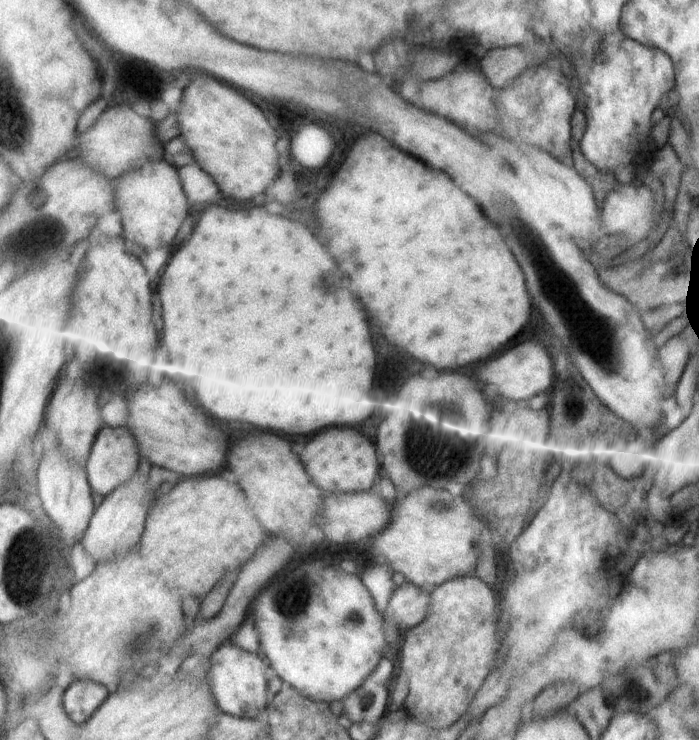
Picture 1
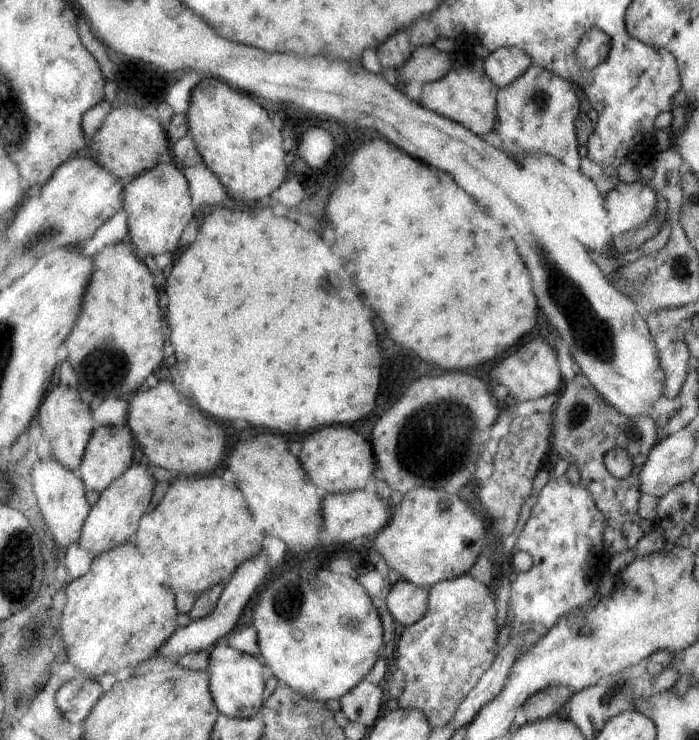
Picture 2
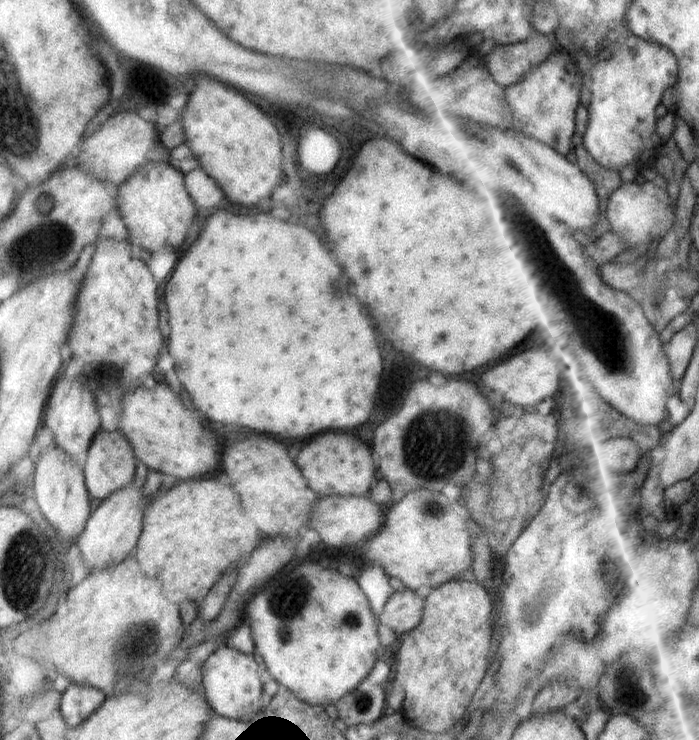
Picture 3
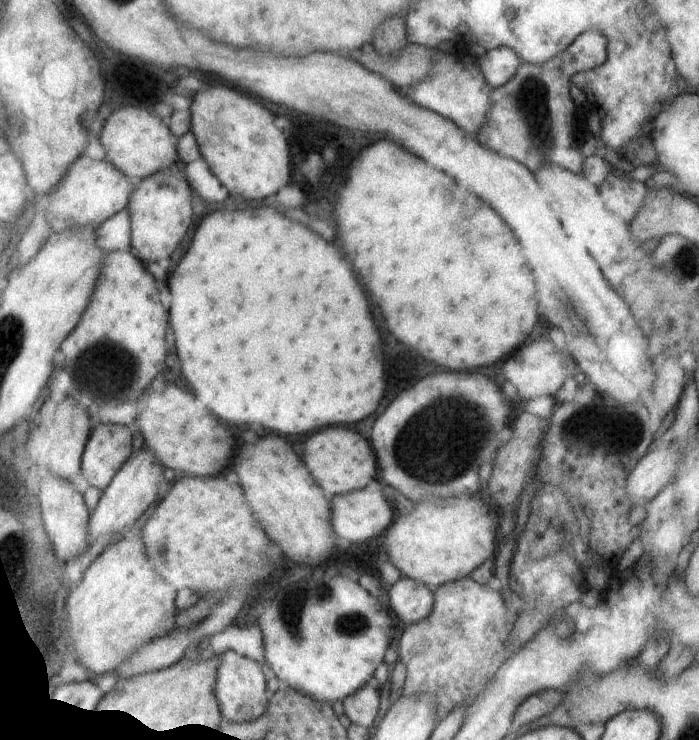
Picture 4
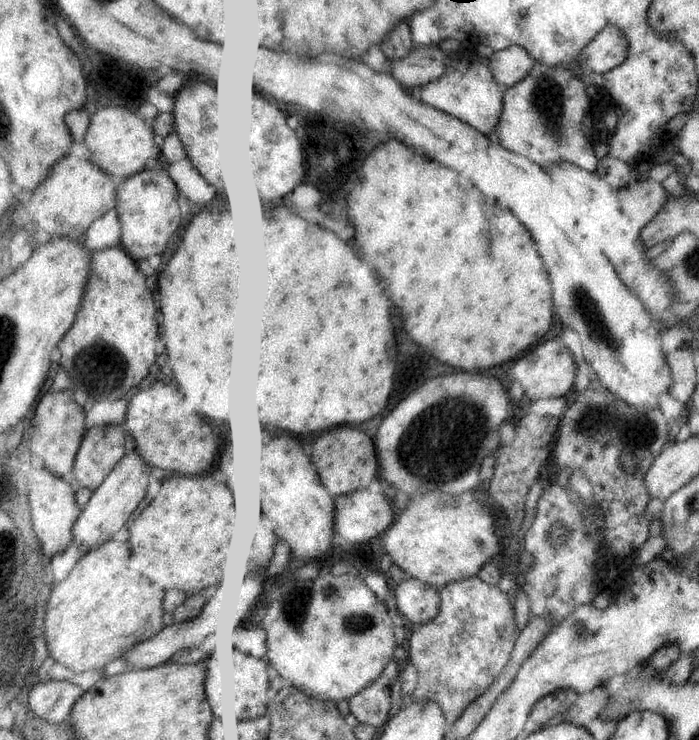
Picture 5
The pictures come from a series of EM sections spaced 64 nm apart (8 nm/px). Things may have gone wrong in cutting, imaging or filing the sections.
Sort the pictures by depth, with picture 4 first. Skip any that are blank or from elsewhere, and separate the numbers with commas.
4, 5, 2, 1, 3

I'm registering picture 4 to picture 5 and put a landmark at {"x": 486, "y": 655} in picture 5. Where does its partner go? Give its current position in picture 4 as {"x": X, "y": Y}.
{"x": 474, "y": 655}

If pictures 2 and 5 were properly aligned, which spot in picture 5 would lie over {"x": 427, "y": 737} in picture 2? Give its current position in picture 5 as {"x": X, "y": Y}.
{"x": 440, "y": 737}

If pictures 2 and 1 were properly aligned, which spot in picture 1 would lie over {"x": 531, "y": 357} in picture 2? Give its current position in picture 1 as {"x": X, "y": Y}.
{"x": 526, "y": 356}

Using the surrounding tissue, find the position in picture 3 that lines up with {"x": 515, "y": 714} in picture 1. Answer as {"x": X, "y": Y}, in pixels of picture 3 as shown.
{"x": 512, "y": 718}

